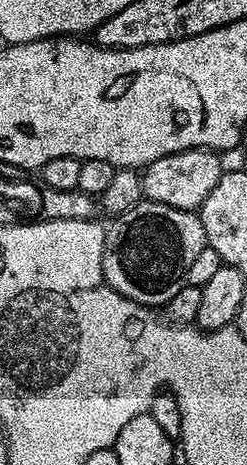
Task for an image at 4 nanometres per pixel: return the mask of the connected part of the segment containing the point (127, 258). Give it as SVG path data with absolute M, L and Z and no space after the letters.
M144 199L136 207L117 214L111 221L114 222L105 226L106 238L102 252L102 270L106 282L120 295L124 295L124 299L132 299L132 303L151 307L169 306L172 298L186 284L188 267L192 267L196 255L208 248L202 220L197 212Z

